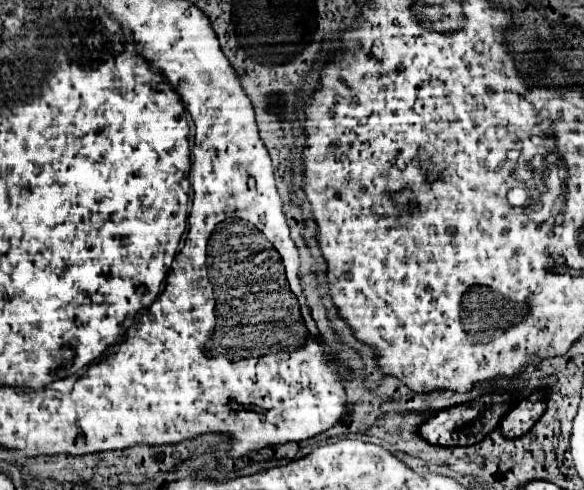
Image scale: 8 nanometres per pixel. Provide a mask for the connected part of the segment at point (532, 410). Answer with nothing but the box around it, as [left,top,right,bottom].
[501,389,547,437]

